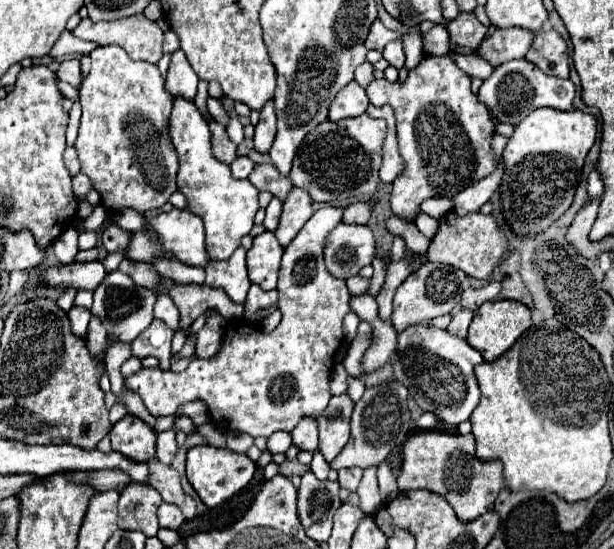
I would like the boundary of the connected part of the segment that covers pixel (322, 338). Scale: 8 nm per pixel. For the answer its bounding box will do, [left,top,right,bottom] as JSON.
[125,207,351,437]

